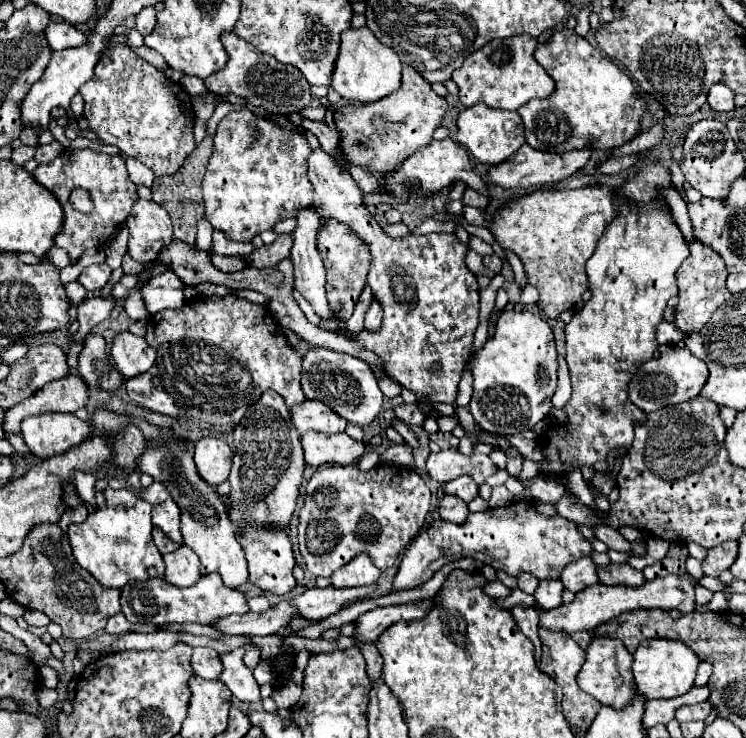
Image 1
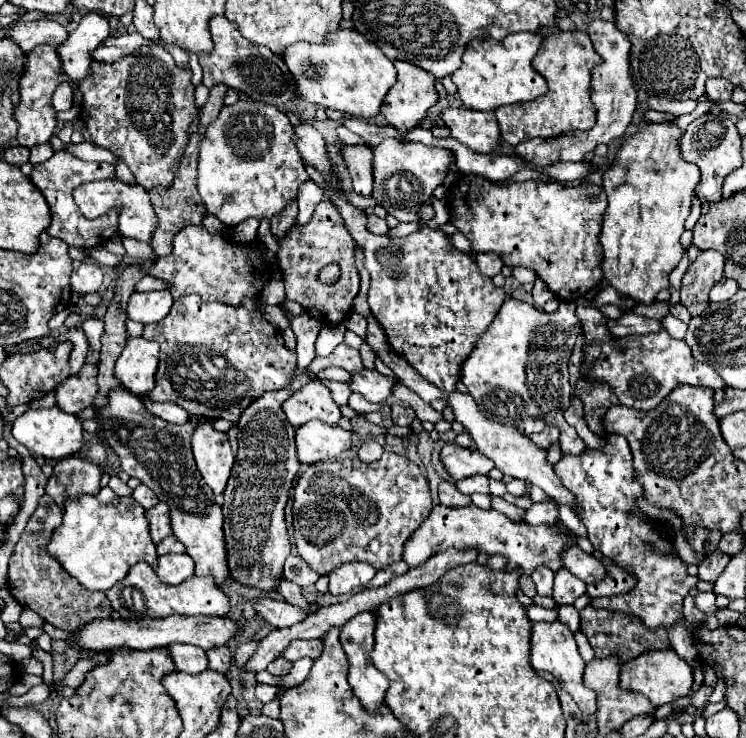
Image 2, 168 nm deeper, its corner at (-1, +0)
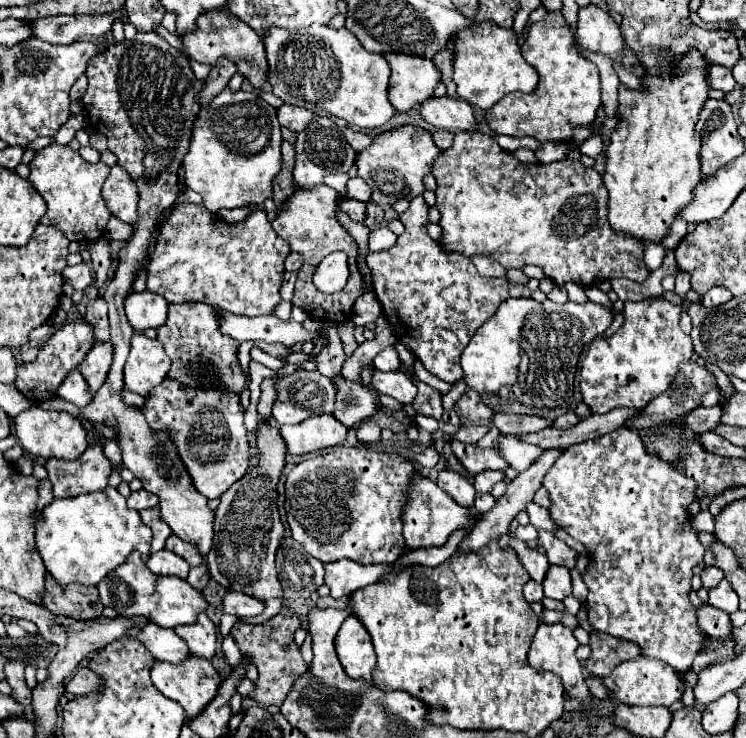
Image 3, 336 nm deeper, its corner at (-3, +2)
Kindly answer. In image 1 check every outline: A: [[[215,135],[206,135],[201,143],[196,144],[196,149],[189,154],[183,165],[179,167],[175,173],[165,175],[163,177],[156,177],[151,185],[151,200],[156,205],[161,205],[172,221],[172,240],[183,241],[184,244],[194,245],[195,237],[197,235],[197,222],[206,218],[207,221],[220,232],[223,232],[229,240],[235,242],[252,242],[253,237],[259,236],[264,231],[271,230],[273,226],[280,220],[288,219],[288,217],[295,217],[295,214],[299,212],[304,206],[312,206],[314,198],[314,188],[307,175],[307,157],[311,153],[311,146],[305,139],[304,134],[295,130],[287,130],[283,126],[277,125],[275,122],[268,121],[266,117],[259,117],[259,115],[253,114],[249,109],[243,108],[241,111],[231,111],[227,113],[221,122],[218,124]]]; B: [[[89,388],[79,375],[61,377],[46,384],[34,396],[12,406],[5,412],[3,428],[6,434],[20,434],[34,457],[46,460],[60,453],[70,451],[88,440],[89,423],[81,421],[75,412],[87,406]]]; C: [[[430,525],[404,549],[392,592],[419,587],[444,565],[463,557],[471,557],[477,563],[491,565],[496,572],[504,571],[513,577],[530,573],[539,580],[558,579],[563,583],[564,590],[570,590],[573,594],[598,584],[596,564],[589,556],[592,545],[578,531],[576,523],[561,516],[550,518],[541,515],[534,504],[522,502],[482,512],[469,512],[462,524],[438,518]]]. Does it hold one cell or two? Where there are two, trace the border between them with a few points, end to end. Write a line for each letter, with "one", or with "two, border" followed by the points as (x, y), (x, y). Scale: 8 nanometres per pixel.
A: two, border (214, 136), (212, 138), (211, 154), (201, 182), (201, 197), (205, 217)
B: two, border (74, 414), (65, 411), (43, 411), (38, 414), (25, 416), (19, 422), (20, 433)
C: two, border (588, 556), (581, 556), (569, 563), (559, 573), (560, 579)

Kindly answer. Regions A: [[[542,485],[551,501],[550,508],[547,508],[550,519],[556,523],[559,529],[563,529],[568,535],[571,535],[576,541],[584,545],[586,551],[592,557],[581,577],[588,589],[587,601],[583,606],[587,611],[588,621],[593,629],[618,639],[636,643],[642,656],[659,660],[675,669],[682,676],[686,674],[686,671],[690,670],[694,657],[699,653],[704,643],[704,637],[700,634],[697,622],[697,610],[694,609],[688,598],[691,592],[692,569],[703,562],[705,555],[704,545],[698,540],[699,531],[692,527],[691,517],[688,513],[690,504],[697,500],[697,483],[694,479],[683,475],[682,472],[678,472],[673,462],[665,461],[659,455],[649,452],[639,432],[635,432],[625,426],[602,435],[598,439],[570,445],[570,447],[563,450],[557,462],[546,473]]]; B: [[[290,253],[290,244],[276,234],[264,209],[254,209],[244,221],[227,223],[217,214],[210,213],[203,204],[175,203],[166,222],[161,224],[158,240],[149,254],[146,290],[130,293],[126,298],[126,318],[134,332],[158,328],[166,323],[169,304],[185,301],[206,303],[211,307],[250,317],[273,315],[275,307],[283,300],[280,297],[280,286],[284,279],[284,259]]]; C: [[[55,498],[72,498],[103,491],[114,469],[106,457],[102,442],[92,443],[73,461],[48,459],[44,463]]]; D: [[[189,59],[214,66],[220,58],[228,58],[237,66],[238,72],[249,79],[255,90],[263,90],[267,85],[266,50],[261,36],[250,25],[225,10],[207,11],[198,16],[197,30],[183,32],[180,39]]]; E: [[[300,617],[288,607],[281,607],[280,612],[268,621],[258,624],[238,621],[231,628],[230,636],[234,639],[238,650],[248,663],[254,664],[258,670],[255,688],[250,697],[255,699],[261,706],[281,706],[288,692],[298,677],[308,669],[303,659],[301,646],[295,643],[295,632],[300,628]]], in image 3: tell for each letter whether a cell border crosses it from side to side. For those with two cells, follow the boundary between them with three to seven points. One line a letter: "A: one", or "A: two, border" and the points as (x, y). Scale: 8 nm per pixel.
A: one
B: two, border (146, 290), (152, 290), (159, 294), (168, 304)
C: one
D: one
E: one

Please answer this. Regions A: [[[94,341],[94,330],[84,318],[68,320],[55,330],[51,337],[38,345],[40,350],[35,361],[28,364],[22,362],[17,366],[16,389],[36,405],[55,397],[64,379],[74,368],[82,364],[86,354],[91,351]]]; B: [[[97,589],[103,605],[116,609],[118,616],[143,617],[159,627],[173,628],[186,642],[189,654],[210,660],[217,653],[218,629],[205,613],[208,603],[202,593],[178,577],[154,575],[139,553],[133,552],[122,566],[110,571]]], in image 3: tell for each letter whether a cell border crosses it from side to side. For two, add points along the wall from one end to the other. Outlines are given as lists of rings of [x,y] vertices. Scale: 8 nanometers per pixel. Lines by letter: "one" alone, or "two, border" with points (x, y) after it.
A: one
B: two, border (204, 612), (201, 612), (193, 623), (177, 624), (172, 627)

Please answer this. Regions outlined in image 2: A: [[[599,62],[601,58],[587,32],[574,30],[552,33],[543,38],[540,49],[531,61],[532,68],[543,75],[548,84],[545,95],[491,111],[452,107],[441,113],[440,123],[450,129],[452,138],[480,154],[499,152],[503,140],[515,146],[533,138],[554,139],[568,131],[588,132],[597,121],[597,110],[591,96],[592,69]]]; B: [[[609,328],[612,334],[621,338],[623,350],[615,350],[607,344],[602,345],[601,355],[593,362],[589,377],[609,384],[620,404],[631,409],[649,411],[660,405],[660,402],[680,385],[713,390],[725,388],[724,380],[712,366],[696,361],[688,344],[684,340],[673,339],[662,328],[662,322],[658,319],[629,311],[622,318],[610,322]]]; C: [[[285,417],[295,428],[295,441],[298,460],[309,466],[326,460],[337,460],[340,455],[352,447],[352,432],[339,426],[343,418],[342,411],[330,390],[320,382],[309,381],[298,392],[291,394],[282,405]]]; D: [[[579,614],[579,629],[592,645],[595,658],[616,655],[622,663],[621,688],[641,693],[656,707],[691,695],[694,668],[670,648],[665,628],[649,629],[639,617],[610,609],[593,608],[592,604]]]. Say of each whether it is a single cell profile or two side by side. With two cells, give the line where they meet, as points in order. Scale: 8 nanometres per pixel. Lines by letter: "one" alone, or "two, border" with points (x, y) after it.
A: two, border (495, 110), (495, 118), (500, 136), (503, 139)
B: two, border (661, 329), (647, 334), (624, 335), (621, 338)
C: two, border (339, 426), (331, 426), (321, 420), (313, 419), (295, 428)
D: two, border (669, 647), (650, 649), (622, 663)

